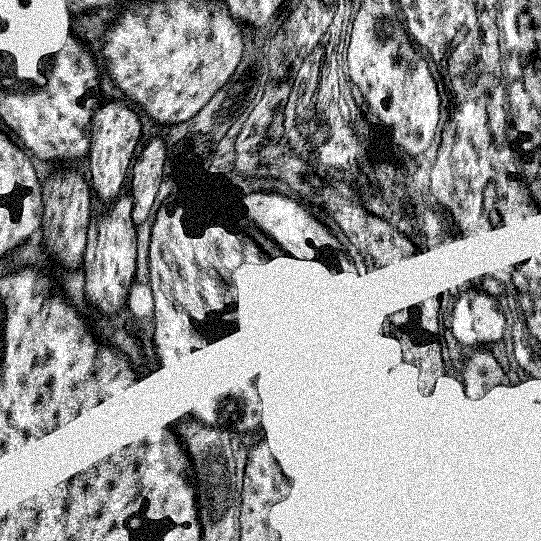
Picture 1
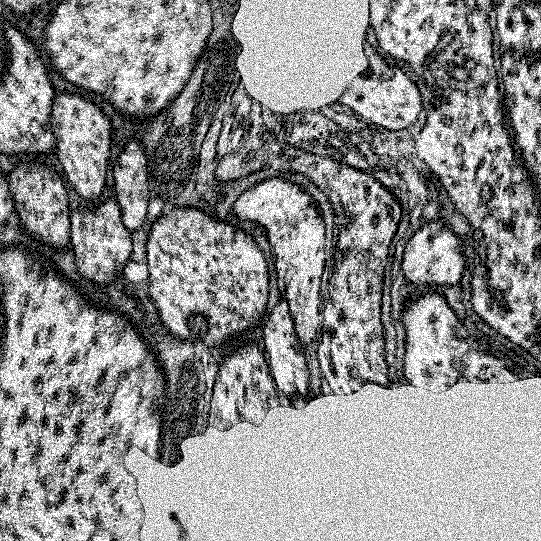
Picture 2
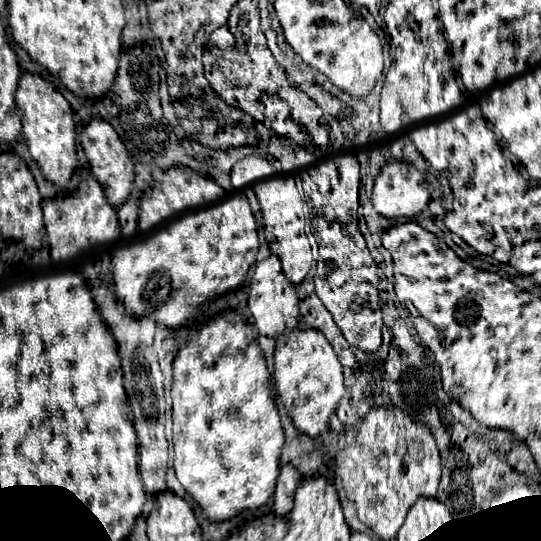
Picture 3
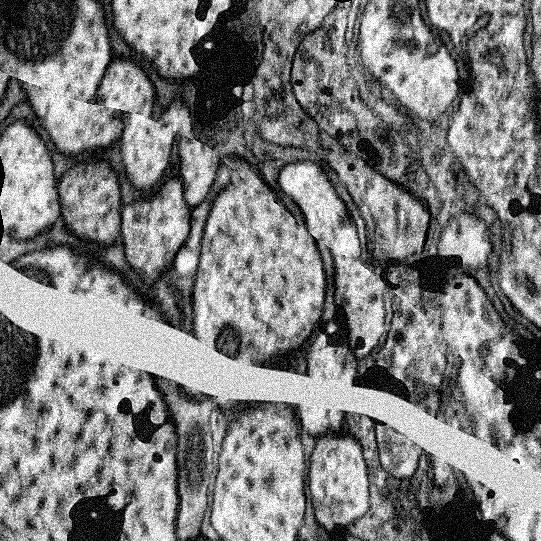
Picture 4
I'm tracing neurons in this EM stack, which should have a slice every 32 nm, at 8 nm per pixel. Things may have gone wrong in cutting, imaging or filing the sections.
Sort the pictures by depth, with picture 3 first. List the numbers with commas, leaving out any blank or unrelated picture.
3, 4, 2, 1

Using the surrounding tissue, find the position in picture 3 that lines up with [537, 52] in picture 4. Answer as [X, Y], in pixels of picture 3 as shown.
[442, 7]

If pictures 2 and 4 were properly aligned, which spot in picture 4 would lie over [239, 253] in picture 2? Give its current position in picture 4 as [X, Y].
[298, 254]

